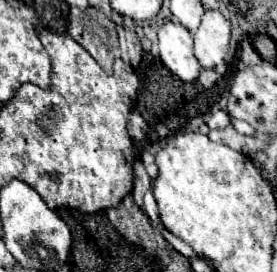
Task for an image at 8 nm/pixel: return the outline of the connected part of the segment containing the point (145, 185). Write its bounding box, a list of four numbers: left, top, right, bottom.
[132,159,152,205]

